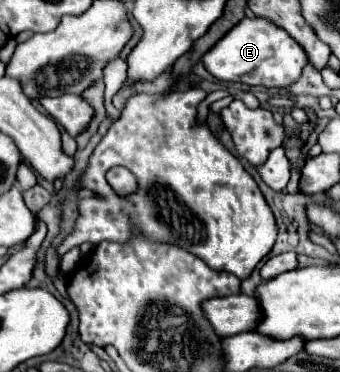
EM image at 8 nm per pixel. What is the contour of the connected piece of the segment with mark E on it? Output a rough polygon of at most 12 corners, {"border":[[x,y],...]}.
{"border":[[244,17],[202,57],[220,81],[286,89],[308,55]]}

